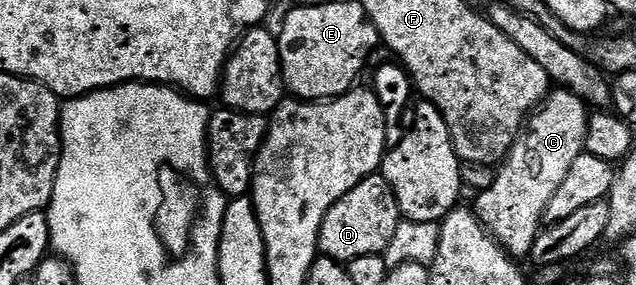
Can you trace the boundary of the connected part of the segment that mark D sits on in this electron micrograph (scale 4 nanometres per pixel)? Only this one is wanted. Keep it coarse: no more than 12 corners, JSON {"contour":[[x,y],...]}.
{"contour":[[369,176],[328,210],[318,251],[383,255],[403,219],[390,183]]}

